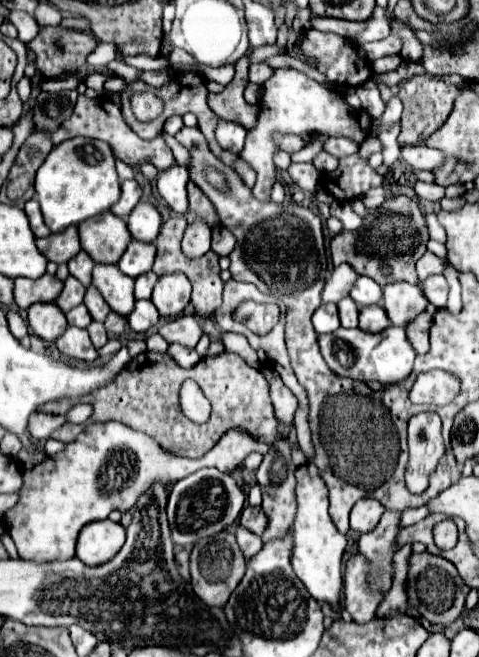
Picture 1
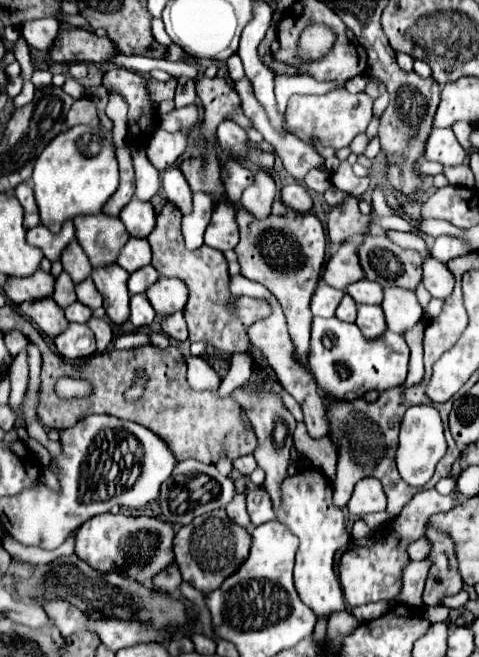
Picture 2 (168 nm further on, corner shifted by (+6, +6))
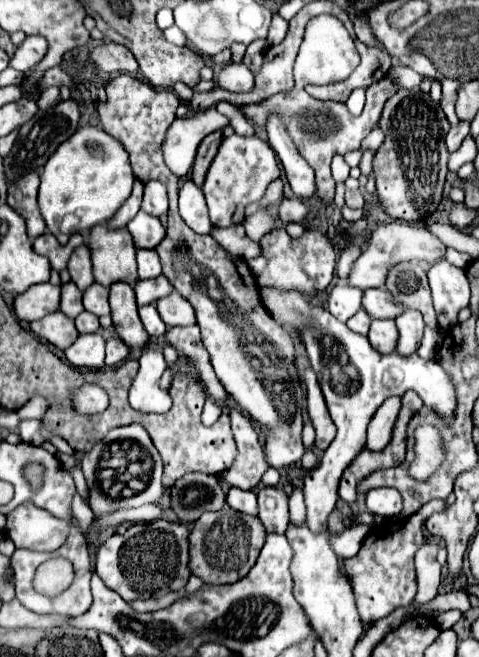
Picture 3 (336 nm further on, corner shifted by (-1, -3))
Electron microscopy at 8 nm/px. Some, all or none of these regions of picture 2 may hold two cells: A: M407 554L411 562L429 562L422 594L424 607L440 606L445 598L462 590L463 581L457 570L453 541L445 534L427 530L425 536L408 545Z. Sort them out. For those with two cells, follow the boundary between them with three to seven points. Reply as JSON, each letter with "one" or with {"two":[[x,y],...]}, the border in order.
{"A":{"two":[[424,536],[428,541],[428,551],[424,557],[425,559]]}}

